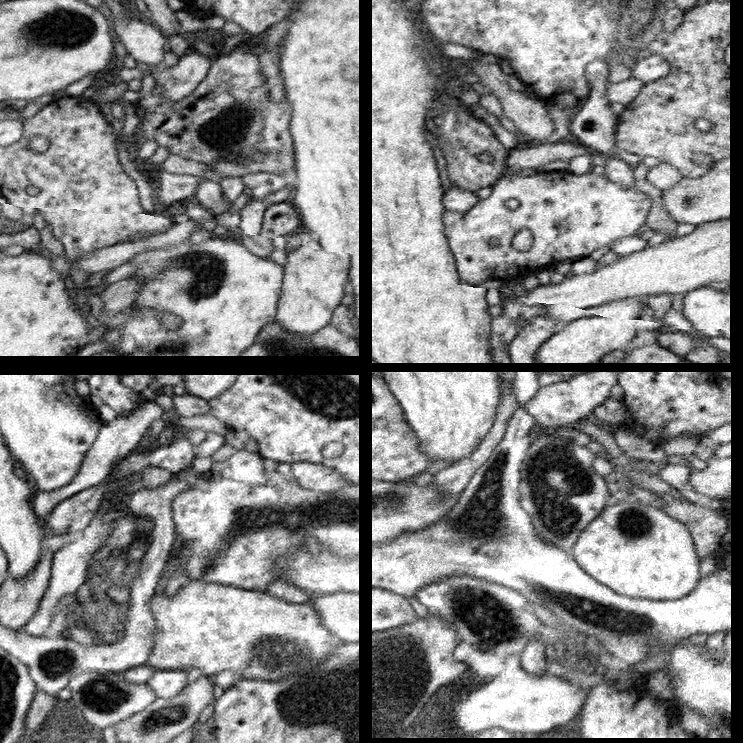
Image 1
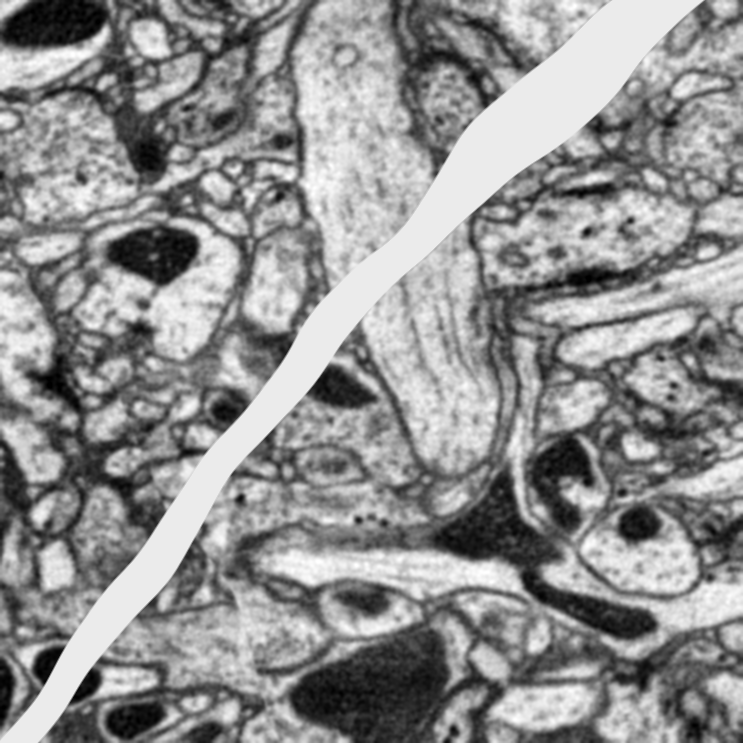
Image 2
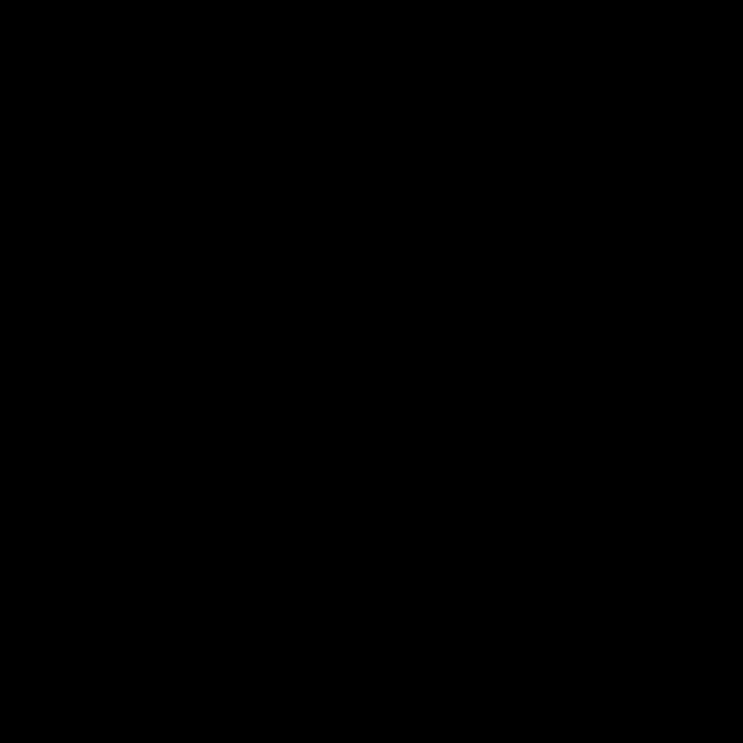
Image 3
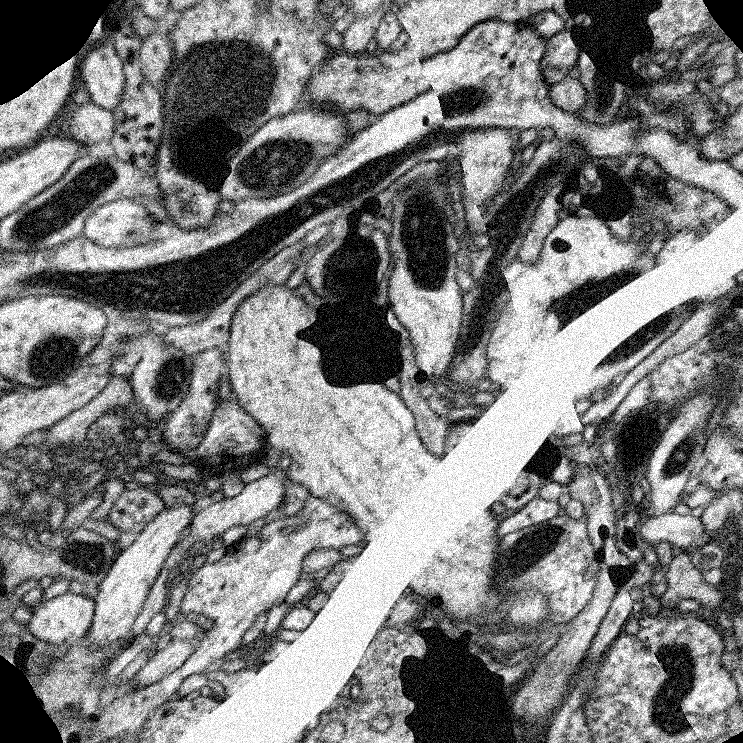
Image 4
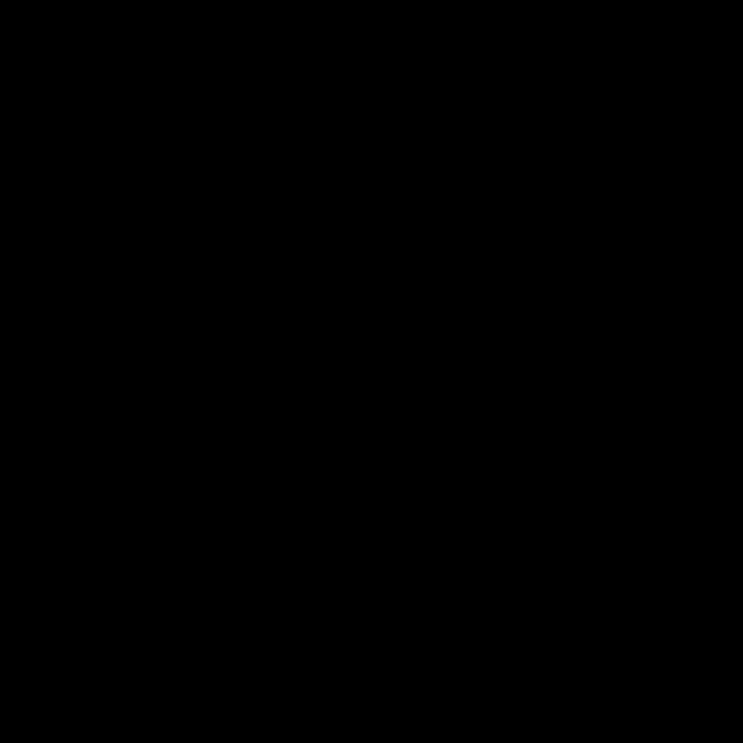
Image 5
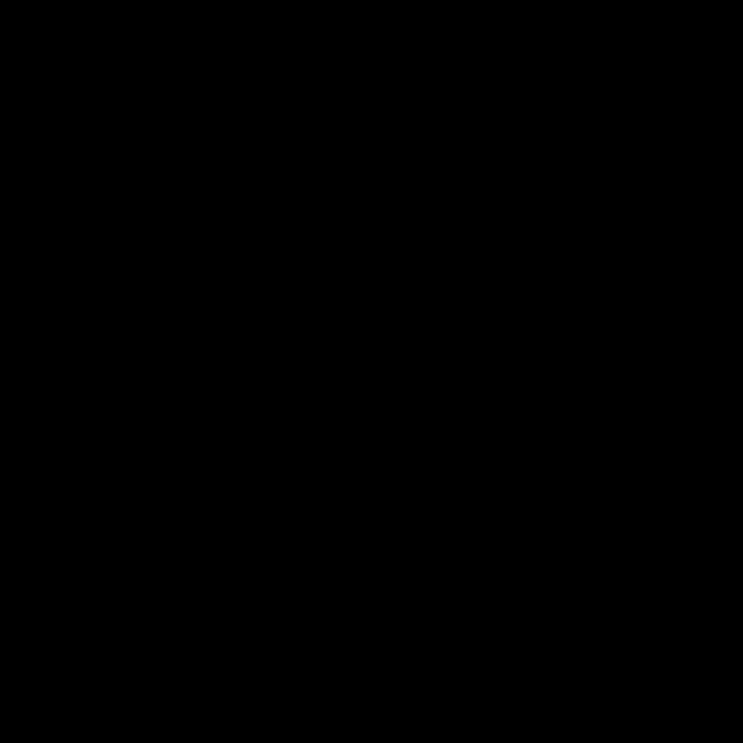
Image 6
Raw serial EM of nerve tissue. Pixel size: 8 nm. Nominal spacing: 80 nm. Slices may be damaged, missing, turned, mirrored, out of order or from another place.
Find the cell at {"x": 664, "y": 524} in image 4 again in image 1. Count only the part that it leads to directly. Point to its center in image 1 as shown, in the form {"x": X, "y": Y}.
{"x": 145, "y": 44}

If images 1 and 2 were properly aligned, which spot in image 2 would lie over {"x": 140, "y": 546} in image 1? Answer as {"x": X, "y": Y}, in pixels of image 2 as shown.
{"x": 132, "y": 543}

